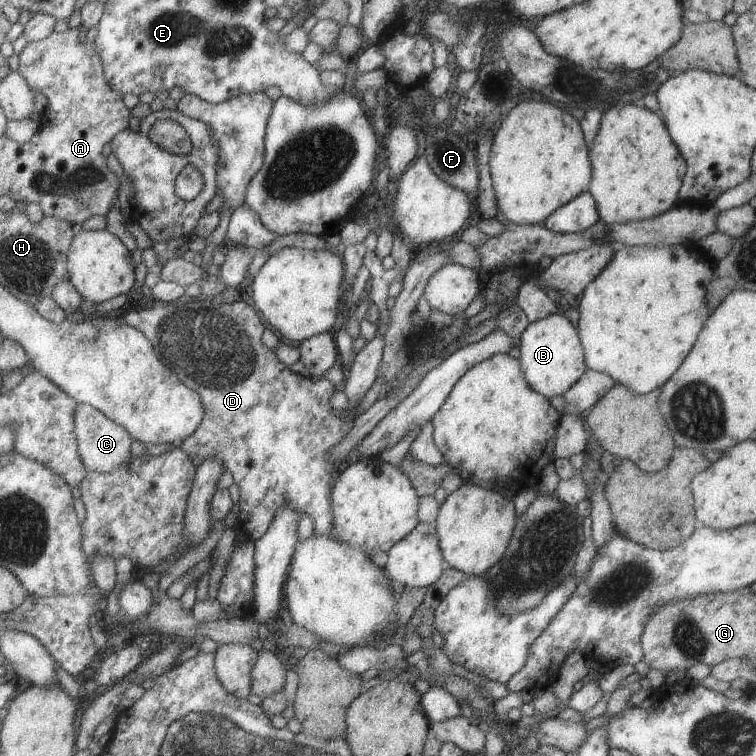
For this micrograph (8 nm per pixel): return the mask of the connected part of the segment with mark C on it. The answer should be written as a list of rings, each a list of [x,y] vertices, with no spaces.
[[[77,402],[75,404],[75,410],[73,410],[73,426],[77,452],[86,471],[109,474],[117,466],[130,459],[131,454],[129,448],[131,443],[133,443],[133,438],[127,434],[125,428],[121,428],[121,426],[109,420],[105,414],[101,414],[99,410],[95,410],[89,404],[83,404],[83,402]]]

